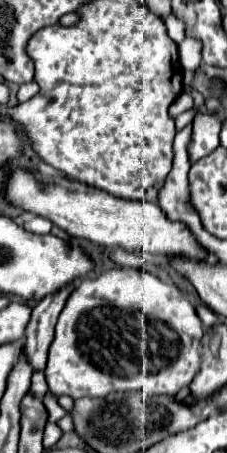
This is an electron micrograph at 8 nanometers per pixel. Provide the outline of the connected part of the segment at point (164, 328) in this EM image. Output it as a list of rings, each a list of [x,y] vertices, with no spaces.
[[[119,267],[85,277],[67,299],[57,321],[57,333],[45,367],[49,391],[57,397],[71,395],[73,399],[87,395],[107,397],[107,393],[131,389],[143,391],[143,395],[177,395],[181,387],[191,383],[199,369],[199,339],[203,333],[203,323],[195,307],[173,283],[163,283],[155,275],[135,267]]]

